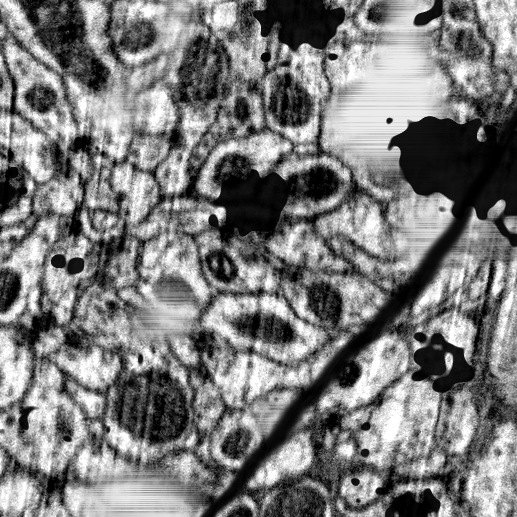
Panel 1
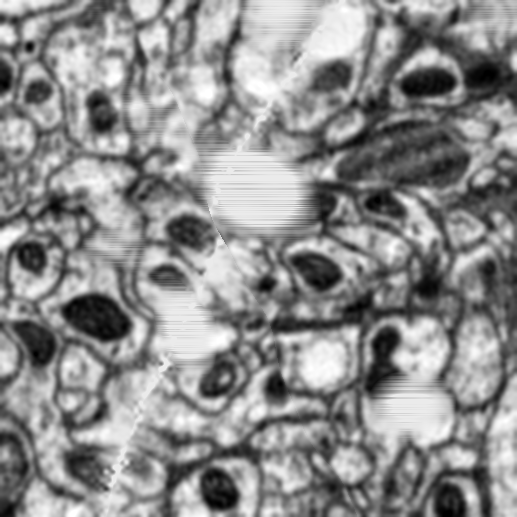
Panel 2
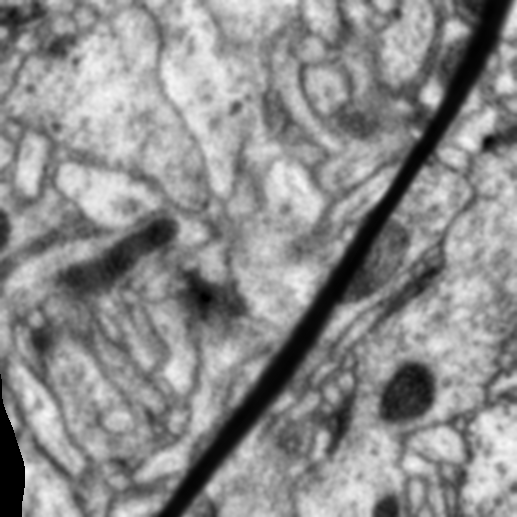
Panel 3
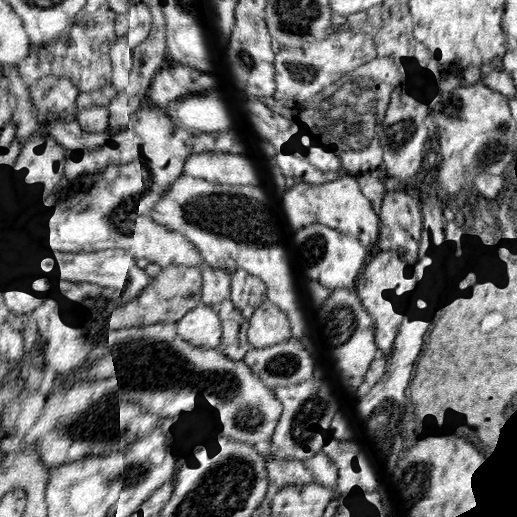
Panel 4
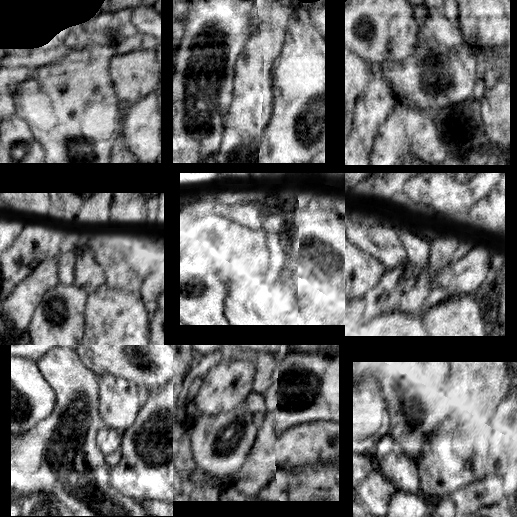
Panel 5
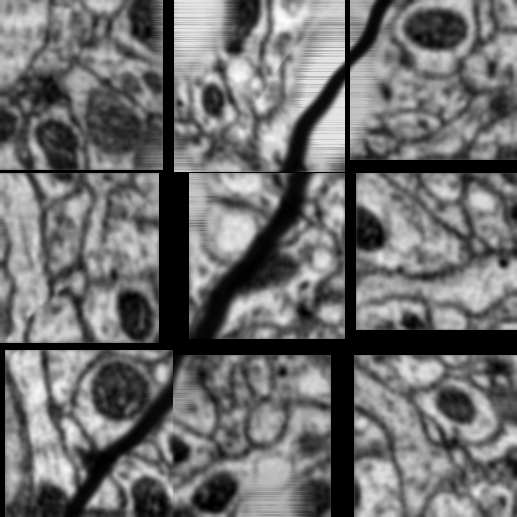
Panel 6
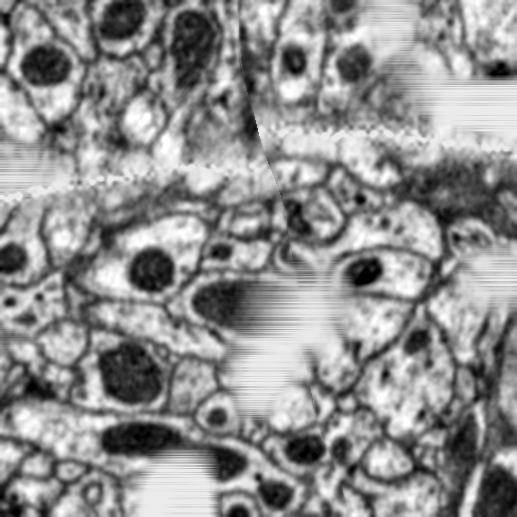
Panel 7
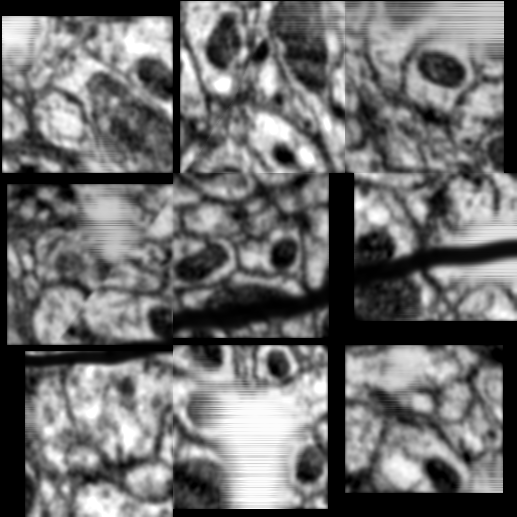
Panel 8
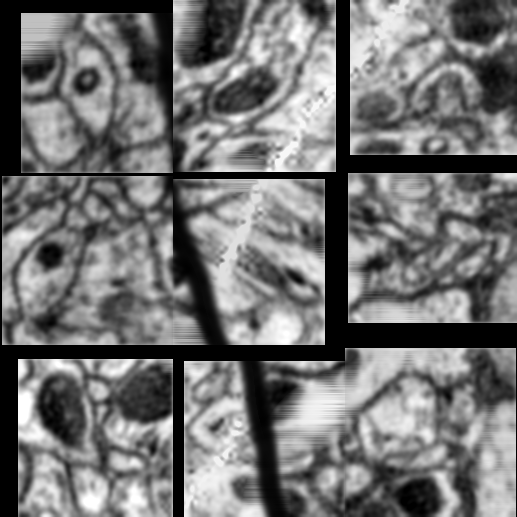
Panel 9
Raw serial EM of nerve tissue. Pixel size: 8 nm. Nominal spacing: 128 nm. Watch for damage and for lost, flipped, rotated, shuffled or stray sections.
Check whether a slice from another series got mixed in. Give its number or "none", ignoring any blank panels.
3

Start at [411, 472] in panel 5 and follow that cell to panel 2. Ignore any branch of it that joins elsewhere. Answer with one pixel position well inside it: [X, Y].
[344, 417]

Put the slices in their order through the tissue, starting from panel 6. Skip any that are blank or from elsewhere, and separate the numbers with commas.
6, 4, 7, 8, 1, 9, 5, 2

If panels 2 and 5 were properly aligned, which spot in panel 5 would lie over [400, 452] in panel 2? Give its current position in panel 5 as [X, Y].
[439, 493]

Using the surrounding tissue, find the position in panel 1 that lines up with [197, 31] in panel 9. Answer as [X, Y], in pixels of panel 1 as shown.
[234, 45]

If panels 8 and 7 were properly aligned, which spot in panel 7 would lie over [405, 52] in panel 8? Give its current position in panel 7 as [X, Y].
[72, 59]

